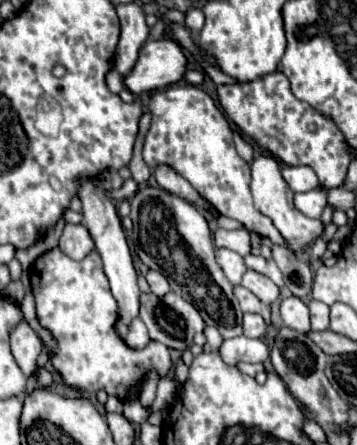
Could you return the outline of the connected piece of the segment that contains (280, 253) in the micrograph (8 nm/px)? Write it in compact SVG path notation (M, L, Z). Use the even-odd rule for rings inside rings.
M284 246L272 248L272 258L284 274L284 286L301 299L310 296L313 284L313 275L310 266L304 260L298 260L294 252L286 250Z

